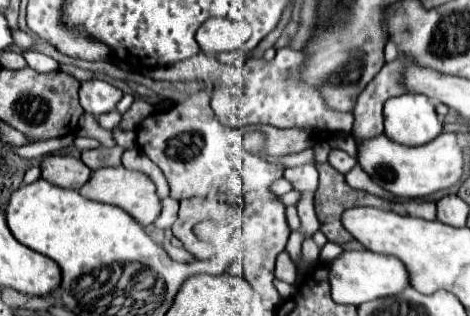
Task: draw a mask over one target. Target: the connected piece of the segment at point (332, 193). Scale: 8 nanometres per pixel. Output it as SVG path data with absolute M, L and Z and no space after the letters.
M316 162L316 170L320 174L320 186L316 190L316 216L320 220L320 230L324 232L324 236L330 240L330 242L336 242L336 244L342 244L342 242L350 242L352 236L344 230L342 222L340 222L340 216L344 210L348 208L354 208L354 206L374 206L374 208L380 208L380 210L392 210L396 214L404 214L406 212L406 202L388 202L380 196L372 196L368 192L360 192L360 190L352 190L346 182L344 182L344 174L340 174L338 170L334 170L328 162L320 164Z

